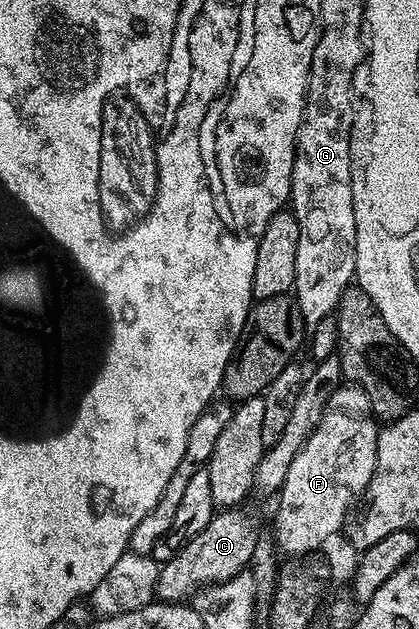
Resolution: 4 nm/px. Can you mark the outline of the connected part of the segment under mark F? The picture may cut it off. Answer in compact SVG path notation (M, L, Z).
M351 382L334 388L334 392L328 397L324 413L320 417L320 425L314 432L306 436L305 445L300 449L300 453L296 453L296 457L288 469L288 477L280 488L282 504L279 505L278 512L274 515L272 538L281 554L283 551L286 557L309 556L311 553L317 552L314 550L329 535L336 534L338 530L339 534L343 530L344 524L355 506L354 498L357 495L359 498L365 492L374 475L379 430L380 423L368 401L366 390Z

